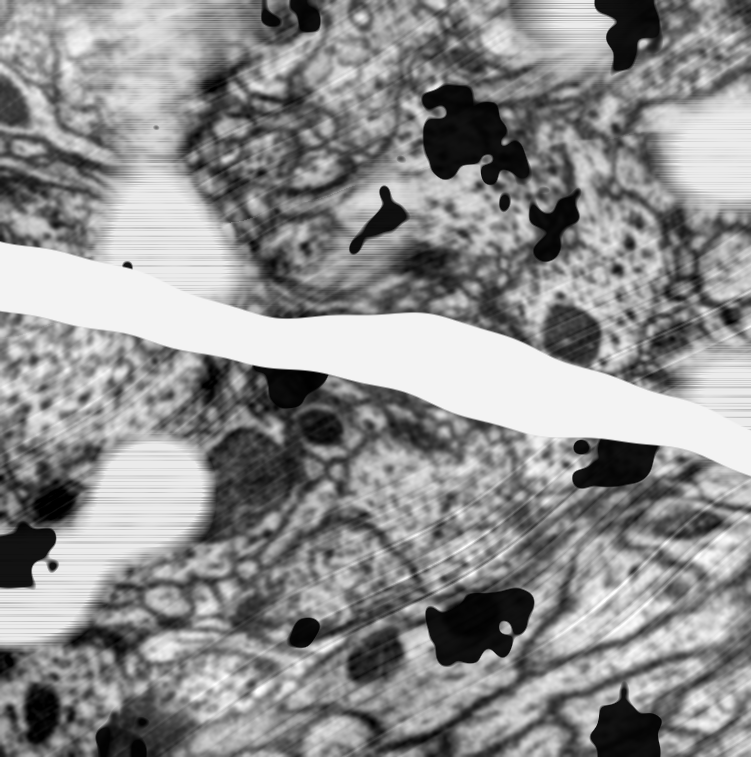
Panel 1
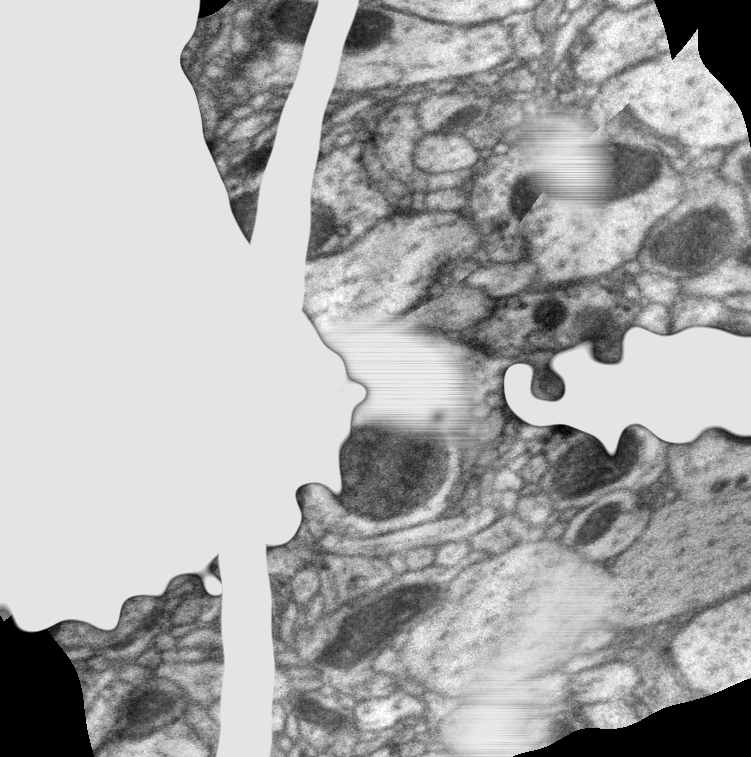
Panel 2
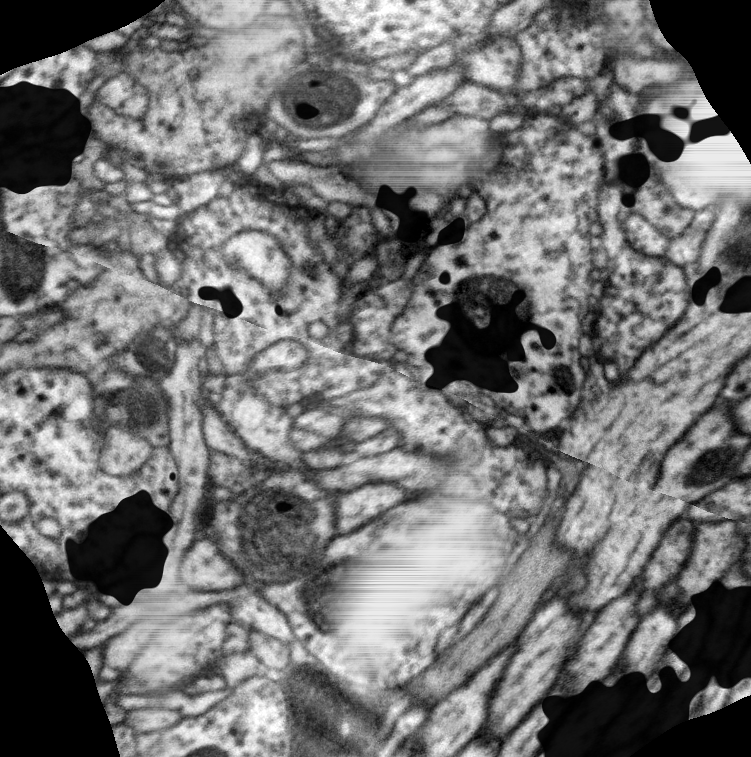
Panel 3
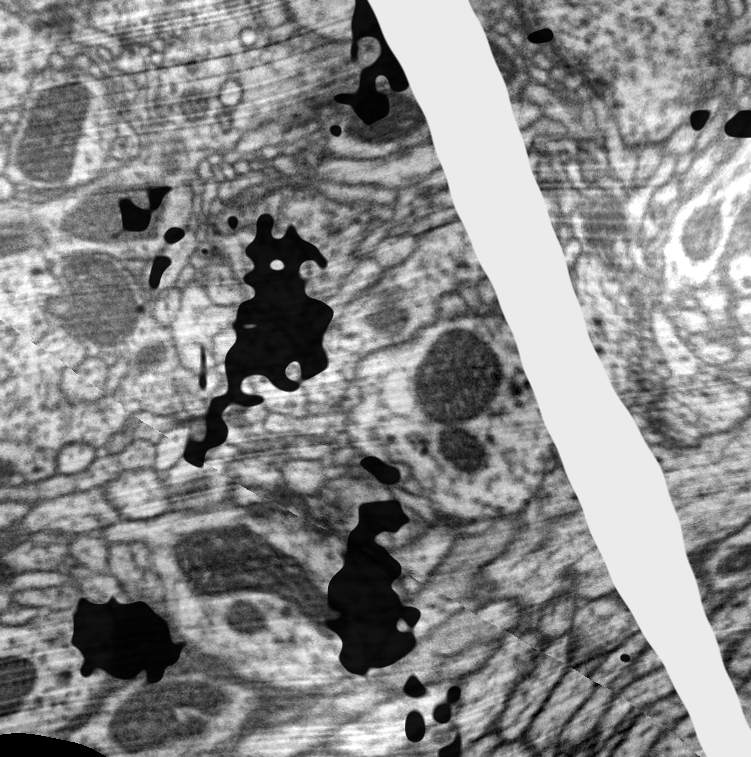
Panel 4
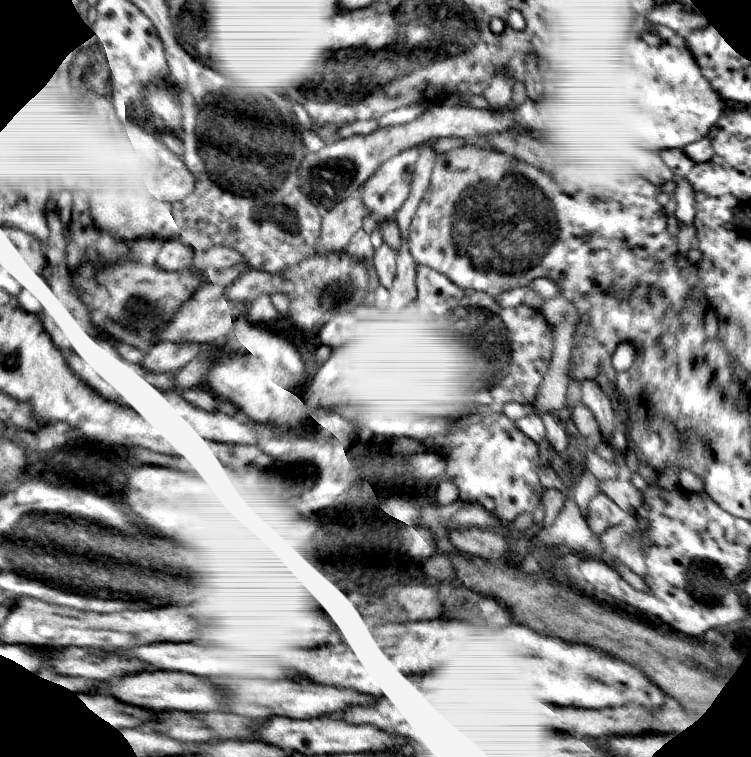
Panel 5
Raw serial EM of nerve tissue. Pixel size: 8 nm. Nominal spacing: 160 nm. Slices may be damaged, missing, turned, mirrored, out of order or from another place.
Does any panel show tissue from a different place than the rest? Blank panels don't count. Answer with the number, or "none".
2

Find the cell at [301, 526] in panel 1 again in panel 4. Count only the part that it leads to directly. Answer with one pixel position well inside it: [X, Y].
[257, 473]

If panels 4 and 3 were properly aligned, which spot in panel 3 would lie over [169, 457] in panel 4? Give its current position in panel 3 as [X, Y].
[239, 520]

